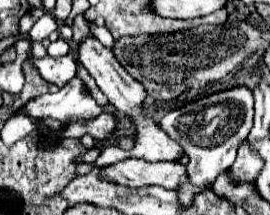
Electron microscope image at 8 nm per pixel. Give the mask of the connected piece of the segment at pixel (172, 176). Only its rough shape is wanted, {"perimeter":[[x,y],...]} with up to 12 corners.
{"perimeter":[[130,157],[102,167],[100,179],[140,189],[176,189],[186,181],[180,163]]}

